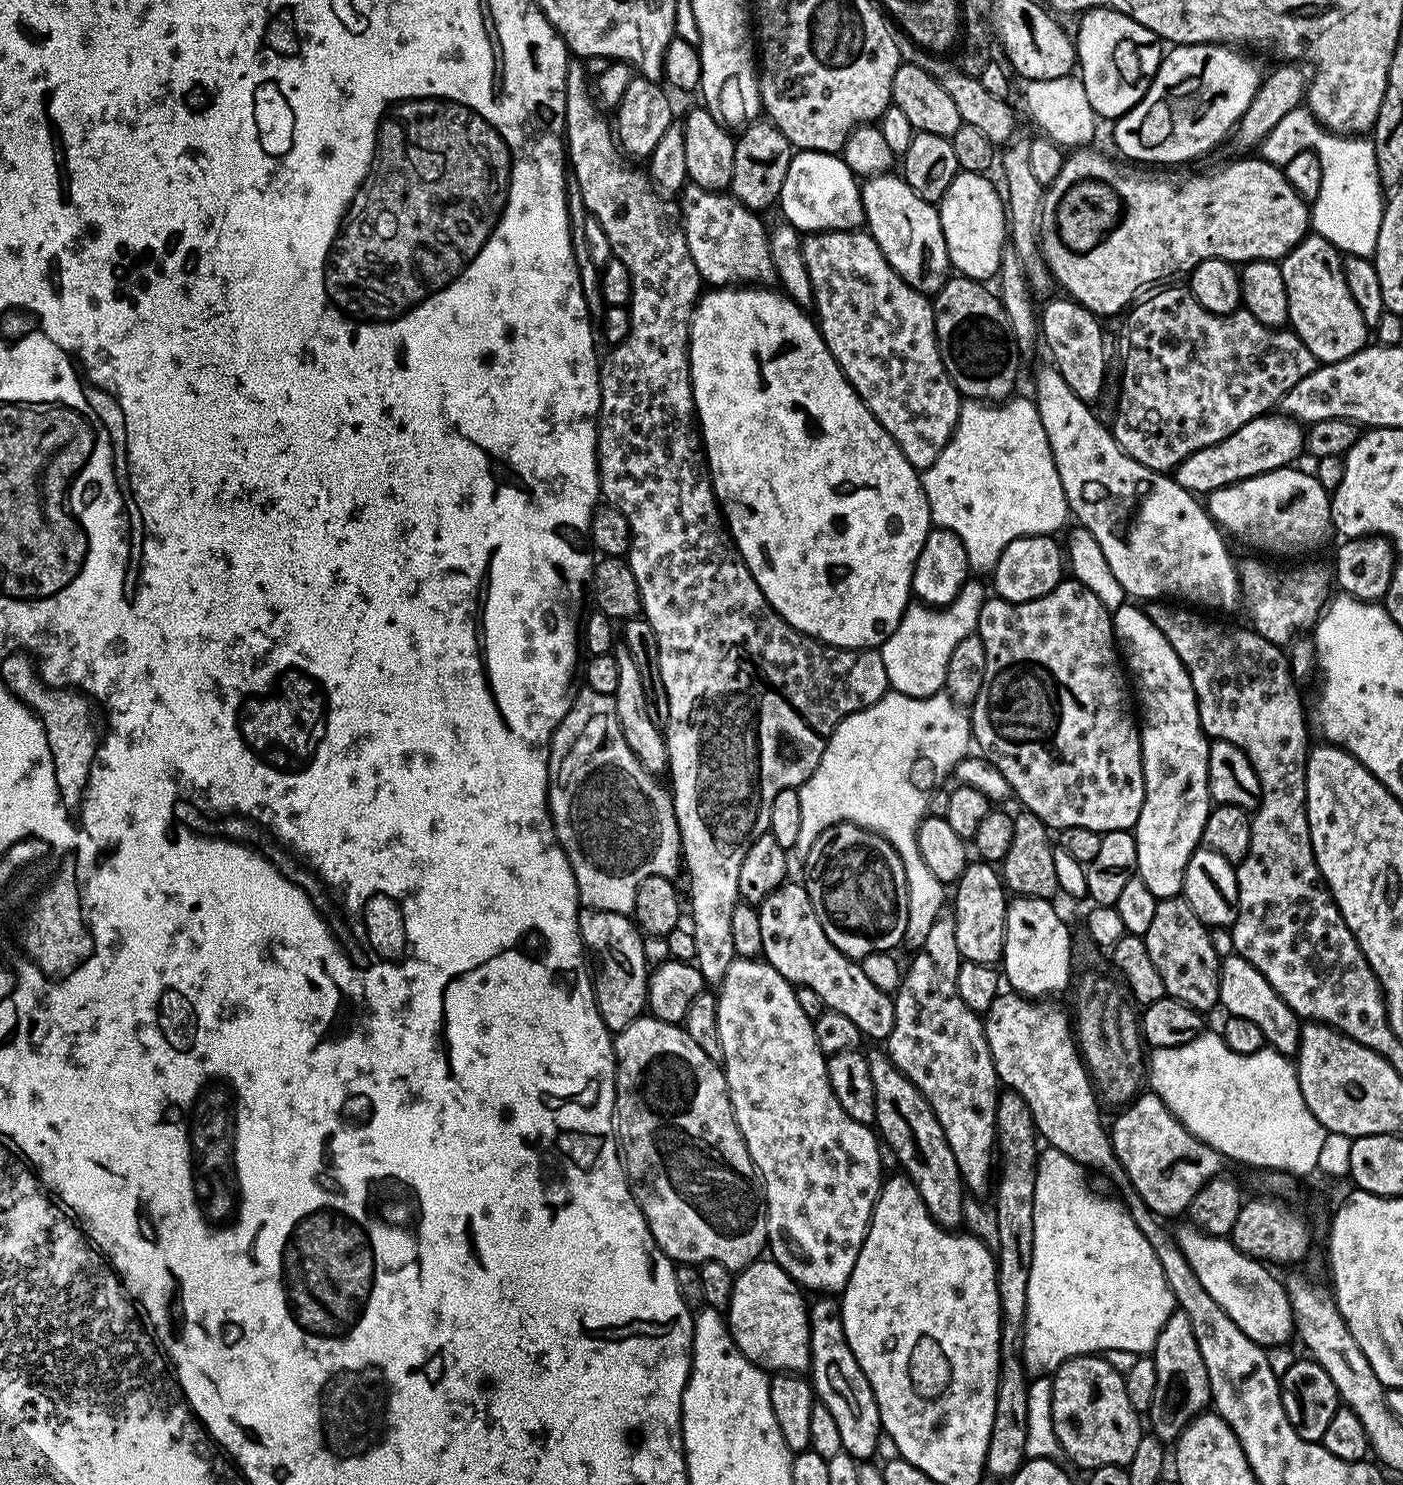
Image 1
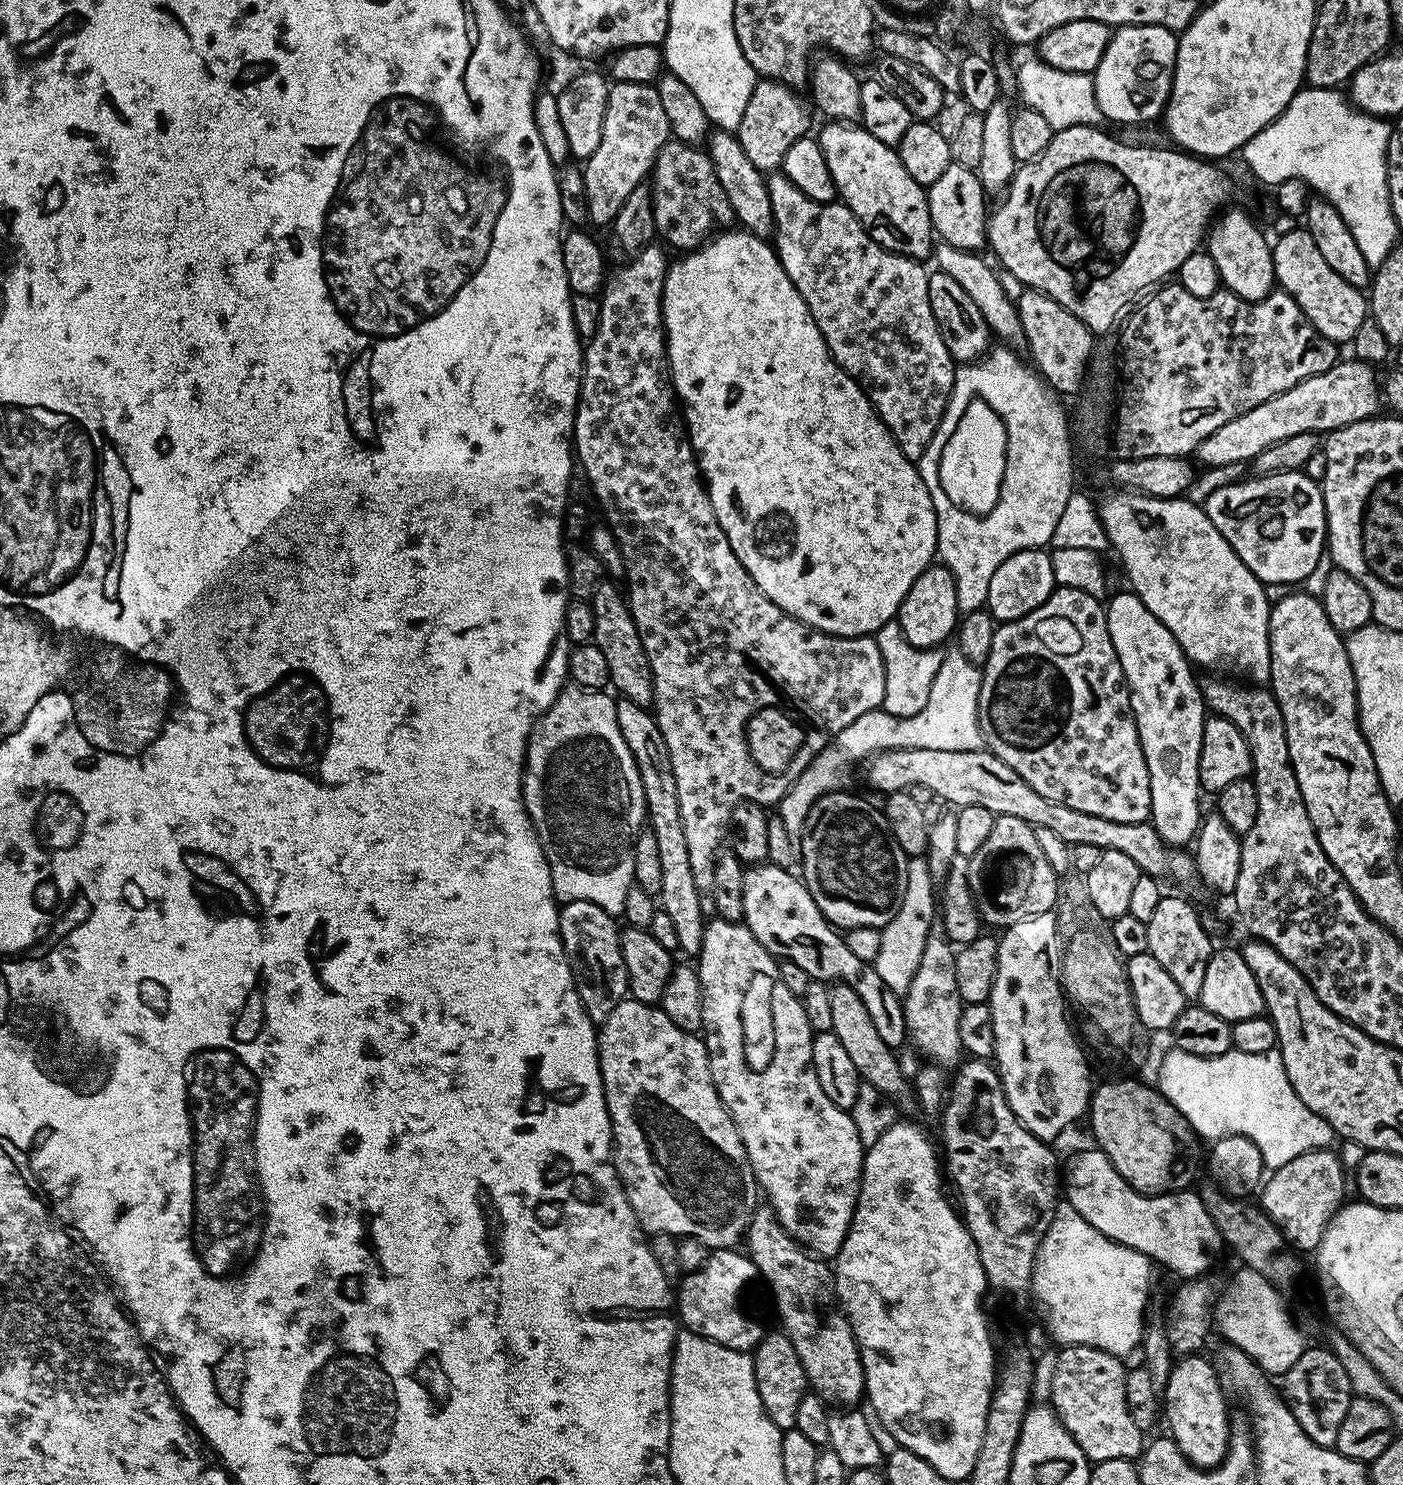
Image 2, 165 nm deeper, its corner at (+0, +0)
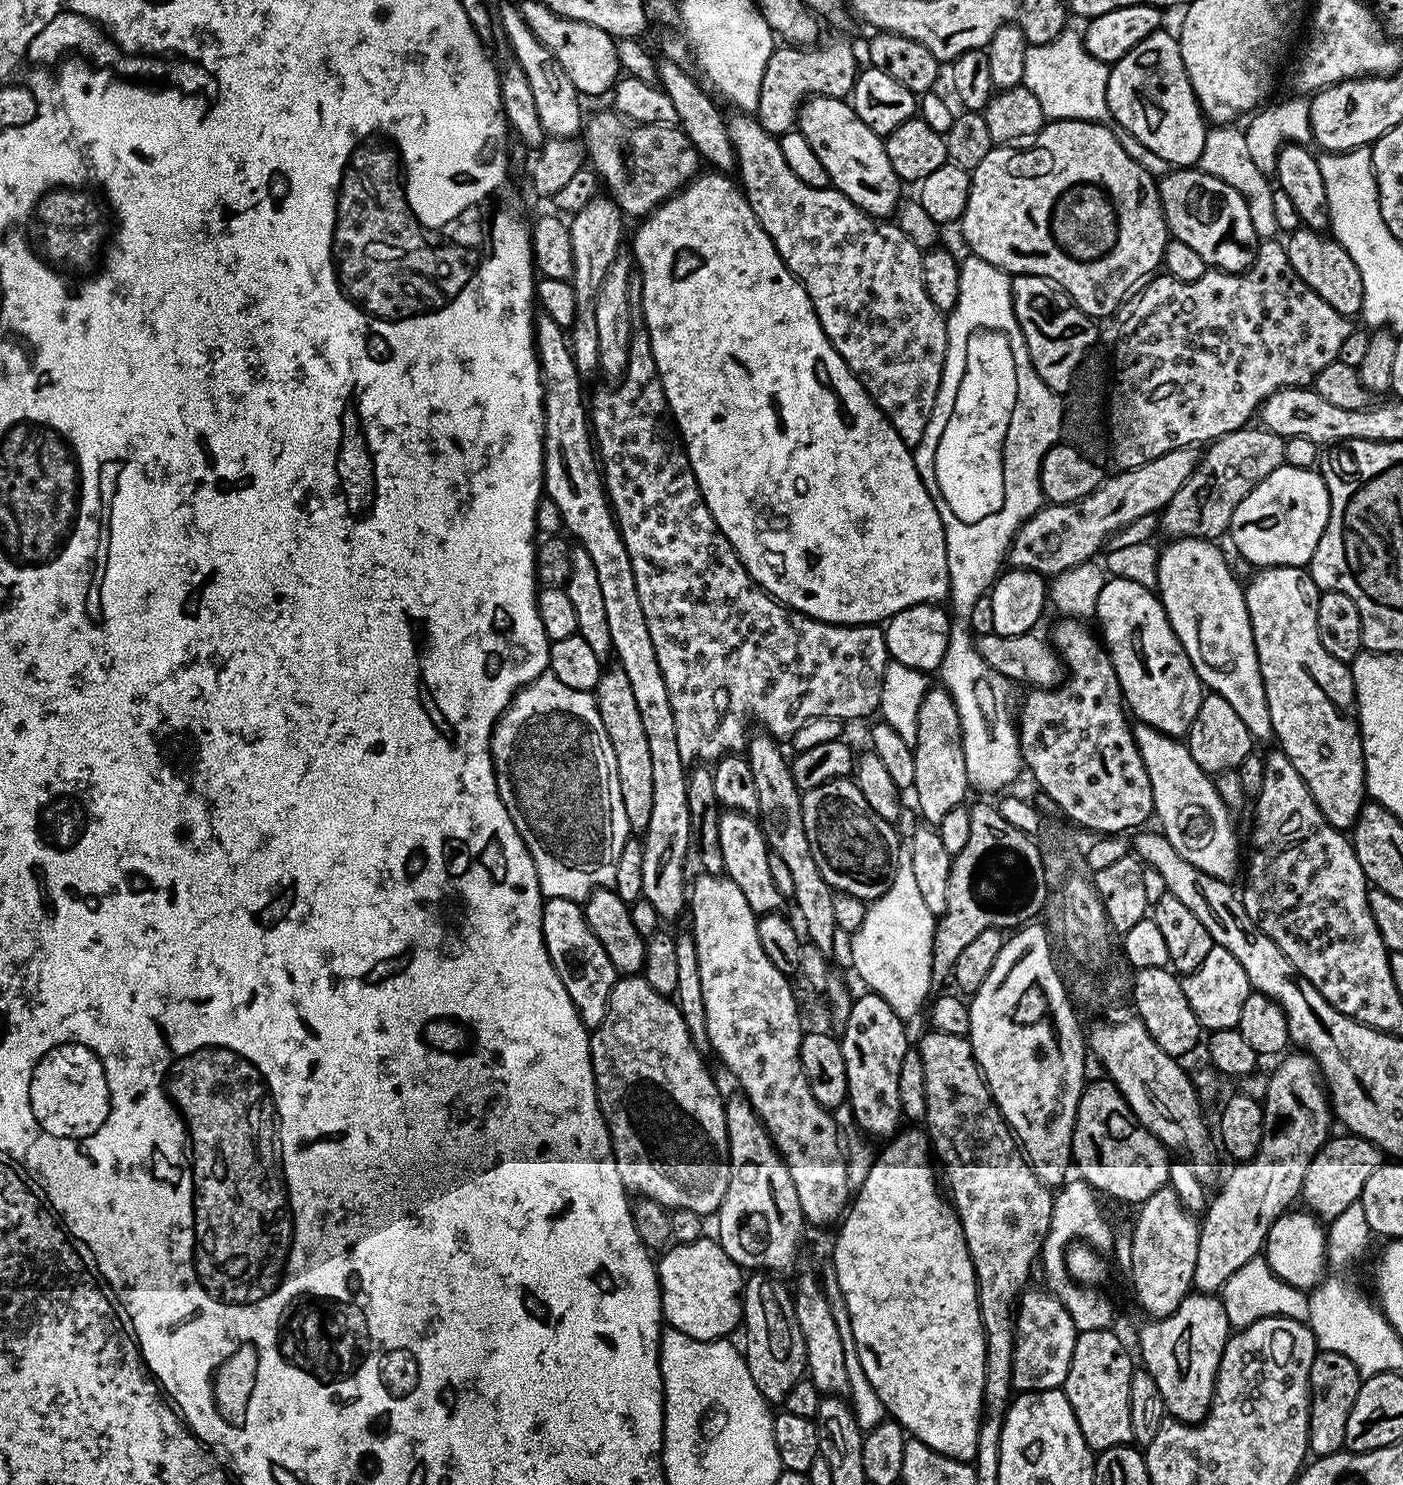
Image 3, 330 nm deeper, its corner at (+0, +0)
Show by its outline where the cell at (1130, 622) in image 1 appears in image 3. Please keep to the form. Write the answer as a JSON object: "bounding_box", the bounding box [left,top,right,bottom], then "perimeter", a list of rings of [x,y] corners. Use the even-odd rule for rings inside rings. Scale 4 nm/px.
{"bounding_box":[1095,578,1206,737],"perimeter":[[[1113,578],[1105,579],[1098,596],[1095,619],[1100,620],[1101,629],[1099,628],[1099,631],[1102,633],[1102,643],[1107,648],[1108,656],[1112,660],[1127,711],[1139,723],[1148,724],[1150,727],[1158,729],[1159,732],[1164,732],[1167,736],[1187,737],[1188,728],[1194,722],[1200,701],[1204,699],[1206,692],[1182,642],[1178,642],[1178,638],[1170,626],[1166,610],[1160,605],[1159,595],[1153,589],[1136,582]]]}

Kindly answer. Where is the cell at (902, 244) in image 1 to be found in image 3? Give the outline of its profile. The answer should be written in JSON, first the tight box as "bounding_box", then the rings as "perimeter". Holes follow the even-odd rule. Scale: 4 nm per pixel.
{"bounding_box":[798,96,902,218],"perimeter":[[[813,96],[805,100],[800,107],[798,130],[810,142],[810,150],[818,154],[818,162],[826,166],[831,187],[846,194],[854,206],[877,218],[891,217],[888,215],[897,211],[902,200],[902,182],[894,174],[890,158],[886,158],[883,139],[858,118],[847,99]]]}

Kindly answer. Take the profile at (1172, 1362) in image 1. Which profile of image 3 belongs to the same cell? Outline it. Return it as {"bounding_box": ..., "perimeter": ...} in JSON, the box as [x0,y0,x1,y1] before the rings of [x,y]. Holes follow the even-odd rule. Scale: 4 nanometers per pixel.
{"bounding_box":[1192,1050,1334,1293],"perimeter":[[[1296,1050],[1293,1053],[1293,1056],[1285,1055],[1279,1061],[1281,1064],[1273,1070],[1272,1077],[1267,1077],[1264,1085],[1262,1103],[1265,1133],[1258,1146],[1258,1154],[1254,1154],[1252,1160],[1241,1161],[1233,1167],[1236,1169],[1229,1174],[1228,1181],[1220,1188],[1220,1193],[1216,1197],[1211,1197],[1199,1221],[1198,1262],[1195,1263],[1192,1282],[1192,1287],[1197,1293],[1219,1293],[1246,1262],[1263,1253],[1264,1241],[1268,1239],[1270,1226],[1274,1226],[1276,1219],[1295,1205],[1292,1204],[1295,1200],[1301,1199],[1310,1162],[1322,1151],[1324,1143],[1330,1138],[1331,1132],[1328,1131],[1331,1130],[1332,1124],[1334,1125],[1334,1113],[1325,1085],[1322,1083],[1320,1067],[1303,1051]]]}

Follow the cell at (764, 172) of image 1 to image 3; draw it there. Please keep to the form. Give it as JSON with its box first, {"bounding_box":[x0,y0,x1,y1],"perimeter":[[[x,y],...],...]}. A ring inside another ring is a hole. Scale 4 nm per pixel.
{"bounding_box":[754,39,858,138],"perimeter":[[[825,39],[815,46],[780,46],[770,54],[754,115],[772,136],[779,138],[793,131],[800,119],[800,107],[813,96],[833,96],[839,100],[851,97],[858,75],[856,52],[847,39],[834,39]]]}

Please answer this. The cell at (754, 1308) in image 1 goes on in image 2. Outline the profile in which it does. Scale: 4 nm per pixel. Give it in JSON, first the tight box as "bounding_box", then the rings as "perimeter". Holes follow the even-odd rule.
{"bounding_box":[678,1249,766,1353],"perimeter":[[[715,1249],[700,1271],[687,1273],[683,1277],[684,1285],[678,1288],[679,1319],[683,1323],[685,1320],[688,1323],[685,1325],[691,1331],[708,1336],[722,1346],[751,1353],[766,1335],[766,1327],[760,1321],[760,1312],[752,1305],[756,1282],[760,1279],[760,1271],[743,1251]]]}

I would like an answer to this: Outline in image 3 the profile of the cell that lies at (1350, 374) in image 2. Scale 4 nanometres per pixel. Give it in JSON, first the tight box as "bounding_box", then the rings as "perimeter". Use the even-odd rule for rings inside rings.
{"bounding_box":[1006,447,1201,578],"perimeter":[[[1195,447],[1175,448],[1150,462],[1146,462],[1137,468],[1125,468],[1117,471],[1117,476],[1101,479],[1100,484],[1086,498],[1075,500],[1069,504],[1048,504],[1041,507],[1039,512],[1024,521],[1012,538],[1012,543],[1008,546],[1006,560],[1011,567],[1039,572],[1045,578],[1053,578],[1060,572],[1070,570],[1071,567],[1080,563],[1091,561],[1096,555],[1095,552],[1107,545],[1109,537],[1116,532],[1130,526],[1143,515],[1159,514],[1164,507],[1172,501],[1174,494],[1186,486],[1186,478],[1194,474],[1197,464],[1199,464],[1201,453]]]}

